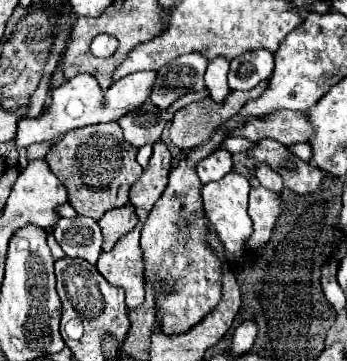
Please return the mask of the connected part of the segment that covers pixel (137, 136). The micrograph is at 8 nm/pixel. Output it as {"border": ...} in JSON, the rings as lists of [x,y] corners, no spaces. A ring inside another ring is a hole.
{"border":[[[146,101],[142,107],[138,107],[138,111],[132,111],[130,115],[124,115],[122,119],[118,119],[118,125],[124,131],[124,139],[132,147],[140,149],[148,143],[154,145],[160,139],[166,119],[162,111],[154,107],[154,103]]]}

